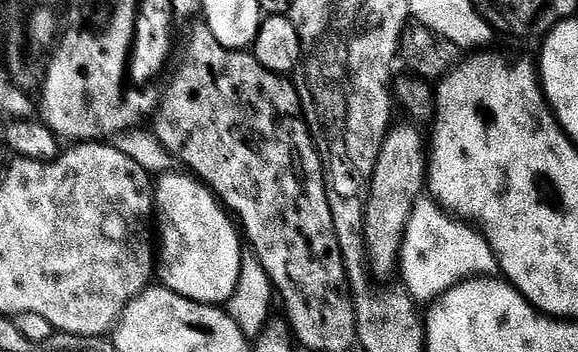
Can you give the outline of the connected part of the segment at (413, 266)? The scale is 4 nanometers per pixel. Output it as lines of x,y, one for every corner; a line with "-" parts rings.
431,198
417,202
406,226
398,265
399,275
404,275
403,287
413,301
431,302
463,280
491,277
497,268
496,255
490,250
483,232
457,220

